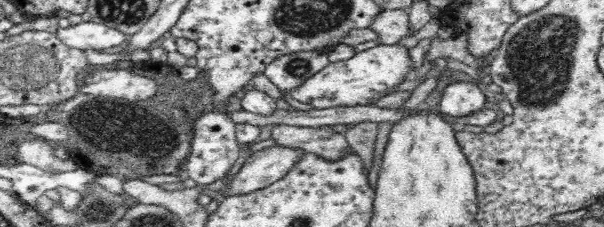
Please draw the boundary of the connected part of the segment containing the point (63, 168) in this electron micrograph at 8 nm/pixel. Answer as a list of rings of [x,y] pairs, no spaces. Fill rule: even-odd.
[[[36,137],[35,140],[22,139],[17,146],[17,155],[21,163],[30,164],[49,173],[74,171],[80,166],[74,158],[68,160],[56,159],[54,145]]]

